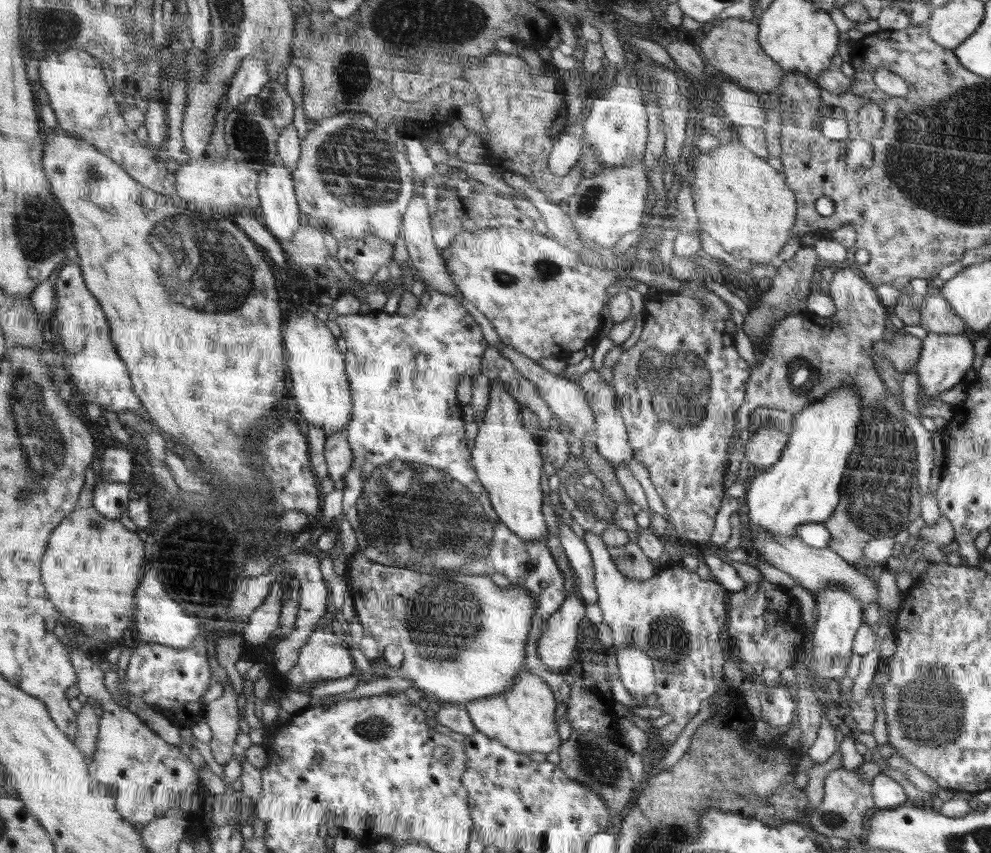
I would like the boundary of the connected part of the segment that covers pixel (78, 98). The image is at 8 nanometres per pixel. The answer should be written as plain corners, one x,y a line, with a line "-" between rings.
80,49
50,52
40,60
40,87
48,93
50,107
56,114
59,128
66,130
72,138
76,137
96,146
96,149
135,177
138,184
158,194
174,195
177,178
175,173
168,174
164,162
158,157
154,162
154,154
148,150
148,142
142,144
134,136
134,131
124,124
124,118
118,112
114,96
110,94
100,63
96,57

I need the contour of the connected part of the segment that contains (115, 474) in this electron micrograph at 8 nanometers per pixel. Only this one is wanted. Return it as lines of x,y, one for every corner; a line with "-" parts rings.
120,445
120,448
112,446
108,450
103,450
100,462
101,478
96,483
98,481
131,483
135,478
132,475
132,468
136,463
132,454
124,450
124,445

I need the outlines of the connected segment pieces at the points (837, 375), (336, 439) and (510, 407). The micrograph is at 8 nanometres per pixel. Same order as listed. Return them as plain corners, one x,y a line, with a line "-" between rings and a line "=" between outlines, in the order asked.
849,267
836,269
832,281
829,282
828,292
836,306
836,312
832,316
824,318
806,311
782,318
773,326
763,352
758,352
754,348
757,362
752,366
750,378
747,380
746,399
736,417
740,422
740,428
744,431
750,424
750,414
756,408
776,408
796,414
809,404
823,399
828,391
844,385
852,385
862,403
866,405
880,404
885,399
887,395
885,384
875,371
870,357
873,343
885,336
884,320
890,310
881,303
875,287
859,272
=
344,433
326,436
324,456
327,464
327,476
333,481
341,480
342,475
346,474
353,461
353,454
=
499,379
492,380
489,386
489,401
486,407
483,419
479,424
478,435
475,438
475,445
472,449
472,460
476,465
476,472
479,472
479,480
483,487
488,489
491,504
500,520
512,532
515,532
522,540
544,541
546,538
546,522
544,522
544,514
542,514
542,488
540,488
540,474
542,474
542,456
538,450
538,444
534,442
532,433
528,434
528,428
525,427
523,418
520,416
520,406
518,402
512,398
509,386

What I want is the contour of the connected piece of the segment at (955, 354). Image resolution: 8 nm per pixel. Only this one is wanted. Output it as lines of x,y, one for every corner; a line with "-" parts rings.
966,333
927,334
923,339
918,363
914,367
921,385
918,399
922,398
927,401
929,398
938,397
940,393
944,393
945,390
961,382
973,365
975,356
973,343

